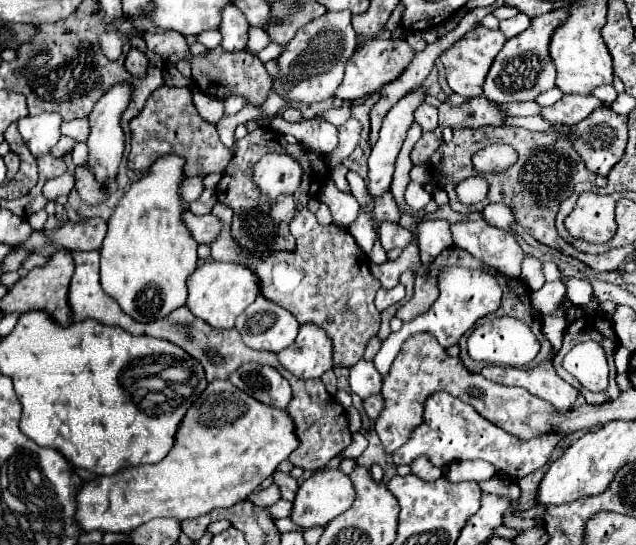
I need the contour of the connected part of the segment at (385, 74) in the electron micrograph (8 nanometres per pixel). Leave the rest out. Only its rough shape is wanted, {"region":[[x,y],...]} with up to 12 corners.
{"region":[[375,39],[347,61],[335,97],[381,93],[413,61],[405,39]]}

